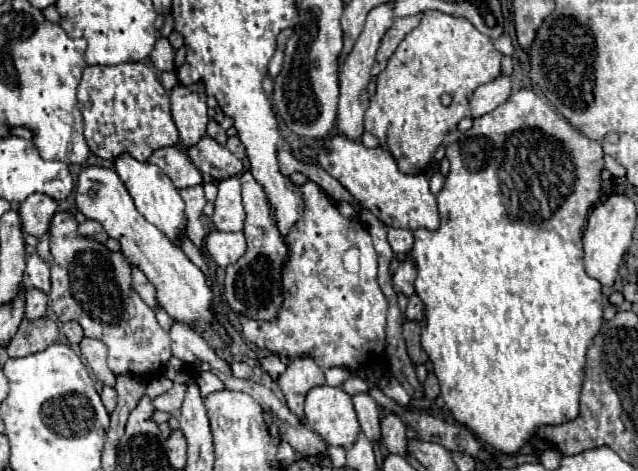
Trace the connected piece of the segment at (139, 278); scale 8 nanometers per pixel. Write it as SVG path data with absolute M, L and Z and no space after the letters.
M132 265L132 287L136 289L136 293L138 293L138 295L140 295L140 297L150 305L150 307L158 305L154 285L144 277L144 273L142 273L136 265Z

